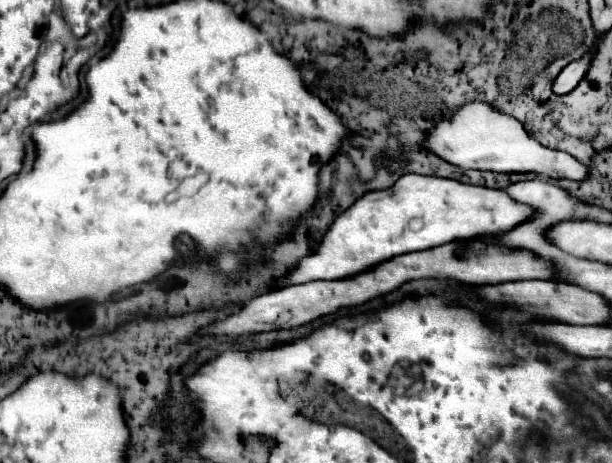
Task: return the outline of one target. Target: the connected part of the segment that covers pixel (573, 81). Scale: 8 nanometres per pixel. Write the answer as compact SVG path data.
M586 56L586 58L582 58L582 60L576 60L576 62L570 62L570 64L558 74L558 78L554 80L552 92L554 92L554 94L568 94L568 92L572 92L572 90L578 86L578 82L584 78L584 74L586 74L586 70L588 70L588 64L590 64L590 56Z

